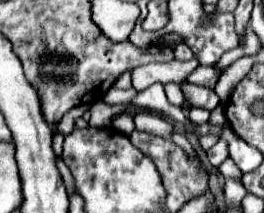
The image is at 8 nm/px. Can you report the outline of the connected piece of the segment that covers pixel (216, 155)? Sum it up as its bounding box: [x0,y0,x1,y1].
[207,138,229,168]

